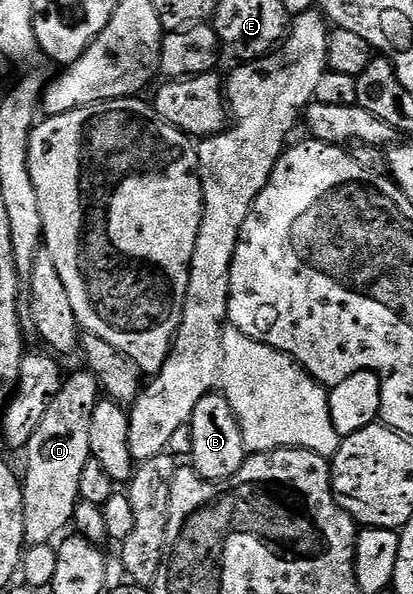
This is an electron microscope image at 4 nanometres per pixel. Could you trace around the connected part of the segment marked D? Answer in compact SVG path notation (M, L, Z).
M88 370L81 371L75 376L67 375L63 379L60 394L52 398L40 426L36 426L36 434L32 434L32 438L26 443L24 449L26 476L24 472L22 493L24 494L24 534L27 545L57 541L63 535L61 532L71 527L74 511L80 503L80 476L84 474L86 463L92 459L90 455L92 410L98 405L100 399L100 385L97 378Z

